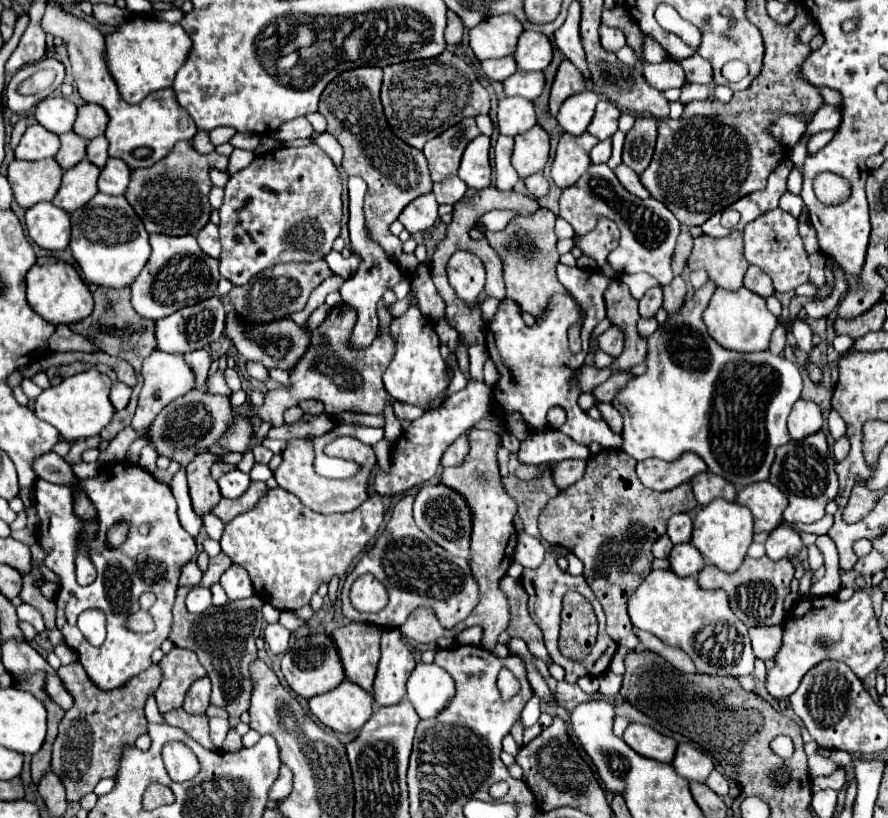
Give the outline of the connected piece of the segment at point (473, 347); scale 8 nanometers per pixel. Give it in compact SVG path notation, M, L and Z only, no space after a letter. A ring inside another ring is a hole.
M470 344L468 352L470 352L470 374L482 380L482 366L484 366L484 360L488 358L486 348L482 344Z

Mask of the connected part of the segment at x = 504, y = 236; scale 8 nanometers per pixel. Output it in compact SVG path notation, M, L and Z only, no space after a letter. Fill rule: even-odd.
M540 208L530 216L516 216L508 222L508 226L500 232L486 232L486 240L498 252L504 268L504 282L506 282L506 298L514 300L520 310L538 318L548 300L554 294L562 294L564 288L558 284L556 278L556 264L558 264L558 250L556 250L556 234L554 234L554 220L556 216Z

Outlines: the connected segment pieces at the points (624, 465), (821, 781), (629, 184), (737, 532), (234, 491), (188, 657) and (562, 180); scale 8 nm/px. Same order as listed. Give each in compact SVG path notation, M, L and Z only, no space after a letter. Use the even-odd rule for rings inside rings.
M602 450L588 460L586 474L580 482L558 492L550 498L540 514L540 534L550 544L560 544L568 548L574 556L584 562L584 578L592 588L594 596L606 612L606 630L610 638L634 650L640 638L634 634L634 626L628 616L628 596L642 584L642 580L652 570L652 544L666 534L666 524L672 514L690 512L698 506L692 486L680 484L670 492L654 492L644 488L636 476L636 462L620 460L626 456L624 450ZM600 458L608 458L606 464ZM632 508L632 524L630 524ZM632 528L632 558L626 556L626 546L630 542Z
M838 768L834 774L830 776L818 776L812 780L812 790L820 790L820 788L834 788L834 790L842 790L846 784L846 776L844 776L844 768Z
M620 164L620 166L616 168L616 176L618 176L620 184L622 184L630 194L634 194L634 196L638 196L638 198L648 198L648 196L650 196L648 190L640 184L638 174L632 172L626 164Z
M712 500L696 514L692 544L700 550L708 564L720 568L722 572L734 572L742 564L748 546L752 544L752 534L752 514L746 506L728 500Z
M232 470L232 472L224 474L218 480L218 486L220 486L220 492L222 492L224 498L238 498L238 496L242 496L248 490L250 476L240 472L240 470Z
M174 646L172 652L168 652L162 658L162 684L156 690L156 702L160 714L176 710L184 702L184 694L196 682L198 678L206 676L206 670L198 662L198 656L192 650Z
M584 132L582 136L562 134L554 164L552 164L552 180L558 188L570 188L590 166L590 150L598 144L598 138Z

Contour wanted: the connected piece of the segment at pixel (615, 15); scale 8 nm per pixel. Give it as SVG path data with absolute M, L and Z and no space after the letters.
M614 6L614 8L606 8L602 10L602 22L606 26L614 26L614 28L620 28L626 38L628 38L628 44L636 50L638 58L642 60L642 30L640 26L632 20L630 12L626 12L626 8L622 6Z

